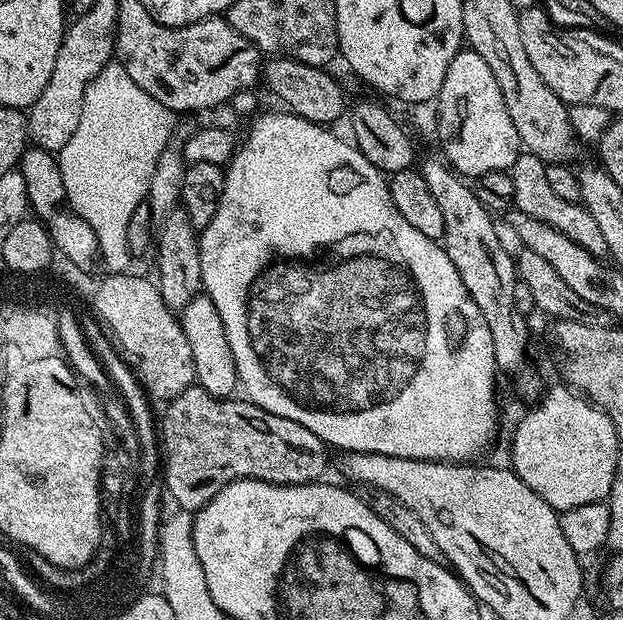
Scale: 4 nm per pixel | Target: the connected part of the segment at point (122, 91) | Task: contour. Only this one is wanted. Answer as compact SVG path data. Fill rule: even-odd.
M111 61L106 68L91 83L87 83L80 125L76 125L76 133L68 145L57 152L60 165L60 177L64 177L66 203L69 210L80 216L92 229L98 238L98 250L101 262L106 262L106 271L122 273L132 262L128 249L128 221L132 221L132 213L136 213L136 205L147 202L150 194L152 173L156 169L156 161L163 149L171 146L174 135L175 112L169 111L156 97L144 93L136 81L127 73L121 62Z

